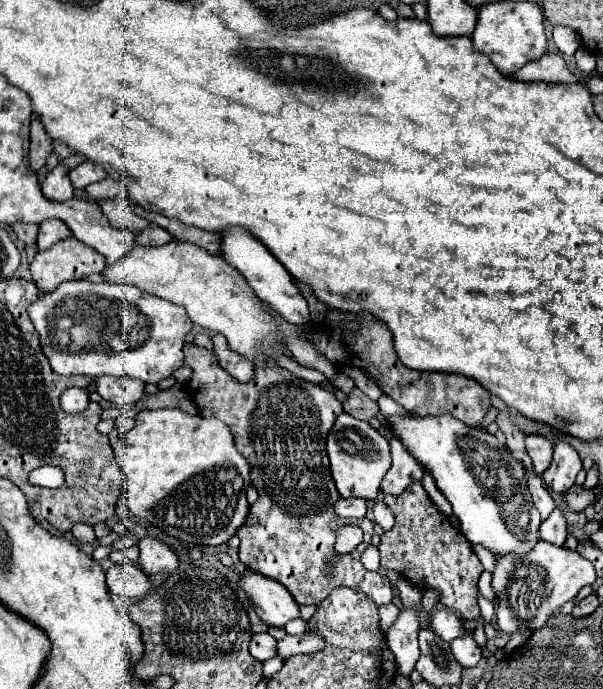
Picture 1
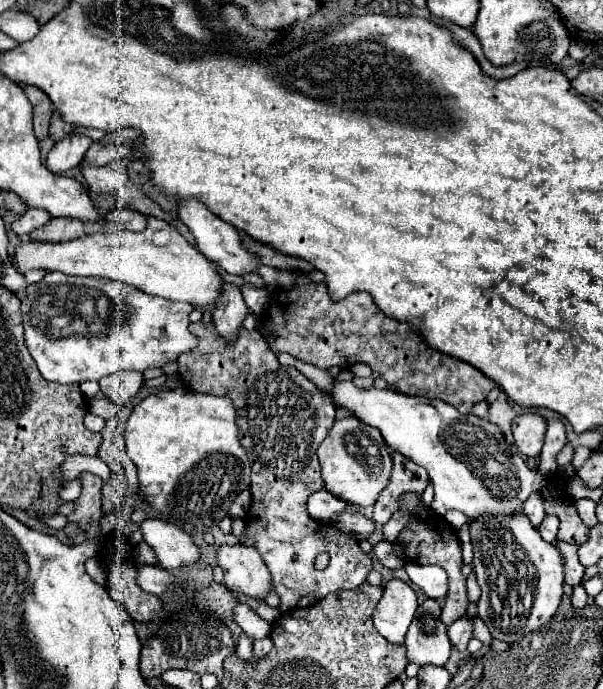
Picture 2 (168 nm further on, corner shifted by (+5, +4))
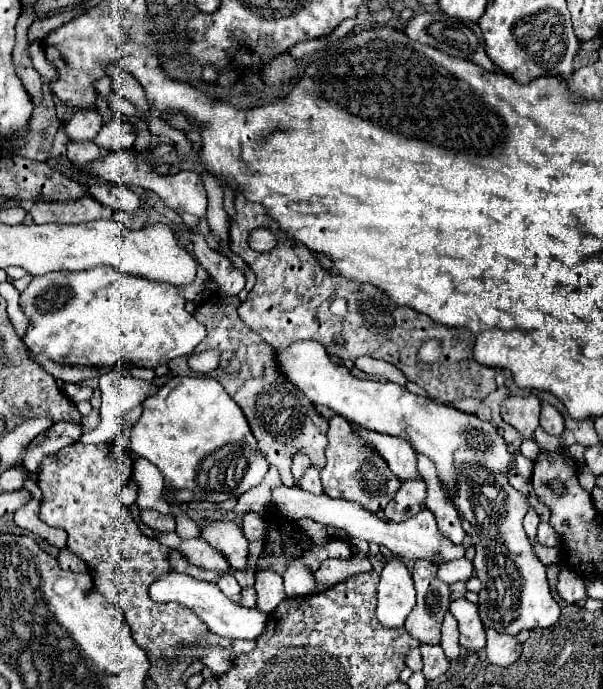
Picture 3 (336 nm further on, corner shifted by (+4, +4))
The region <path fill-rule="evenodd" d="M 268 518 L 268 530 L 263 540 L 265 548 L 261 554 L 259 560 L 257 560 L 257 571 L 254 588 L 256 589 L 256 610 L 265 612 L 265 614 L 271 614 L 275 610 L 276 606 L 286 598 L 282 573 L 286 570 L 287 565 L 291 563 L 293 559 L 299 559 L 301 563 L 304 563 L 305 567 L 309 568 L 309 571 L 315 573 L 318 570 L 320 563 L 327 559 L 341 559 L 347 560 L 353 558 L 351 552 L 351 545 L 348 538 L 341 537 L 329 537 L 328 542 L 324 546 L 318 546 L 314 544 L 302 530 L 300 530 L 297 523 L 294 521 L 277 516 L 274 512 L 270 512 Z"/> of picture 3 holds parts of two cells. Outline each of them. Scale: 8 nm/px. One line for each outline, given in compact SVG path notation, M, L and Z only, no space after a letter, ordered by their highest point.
M270 512L268 518L268 530L263 540L265 548L261 554L259 560L257 560L257 571L265 571L265 569L272 569L273 572L281 574L286 570L287 565L291 563L293 559L299 559L301 563L304 563L305 567L309 568L309 571L315 573L318 570L320 563L327 559L341 559L347 560L353 558L351 552L351 545L348 538L341 537L329 537L328 542L324 546L318 546L314 544L302 530L300 530L297 523L294 521L277 516L274 512Z
M272 569L256 571L254 588L256 589L256 610L271 614L276 606L286 598L283 578Z

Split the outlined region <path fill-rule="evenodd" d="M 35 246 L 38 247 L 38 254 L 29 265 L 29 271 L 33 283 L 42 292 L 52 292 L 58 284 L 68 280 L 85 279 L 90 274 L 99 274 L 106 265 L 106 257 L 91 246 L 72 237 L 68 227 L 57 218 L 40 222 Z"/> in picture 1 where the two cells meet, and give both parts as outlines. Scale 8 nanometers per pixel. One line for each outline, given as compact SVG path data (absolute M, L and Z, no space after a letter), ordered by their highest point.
M51 218L40 222L35 246L38 250L44 250L50 248L52 244L56 244L59 240L64 240L71 235L68 227L64 225L64 222L57 220L57 218Z
M72 235L64 240L59 240L56 244L52 244L50 248L38 250L37 253L29 265L29 271L33 283L42 292L52 292L58 284L68 280L85 279L90 274L99 274L106 265L106 257L91 246L72 237Z

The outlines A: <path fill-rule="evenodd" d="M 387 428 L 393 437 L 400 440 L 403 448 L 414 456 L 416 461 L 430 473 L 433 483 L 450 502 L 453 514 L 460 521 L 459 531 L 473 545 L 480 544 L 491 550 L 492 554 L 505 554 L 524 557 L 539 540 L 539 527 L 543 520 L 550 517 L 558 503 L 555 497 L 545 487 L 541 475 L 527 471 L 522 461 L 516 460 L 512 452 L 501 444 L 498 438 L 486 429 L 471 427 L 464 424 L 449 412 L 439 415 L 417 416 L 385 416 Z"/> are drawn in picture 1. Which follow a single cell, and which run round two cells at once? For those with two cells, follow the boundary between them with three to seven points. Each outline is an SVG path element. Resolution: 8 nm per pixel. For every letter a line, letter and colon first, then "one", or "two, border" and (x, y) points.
A: two, border (526, 470), (525, 476), (529, 494), (541, 520)

